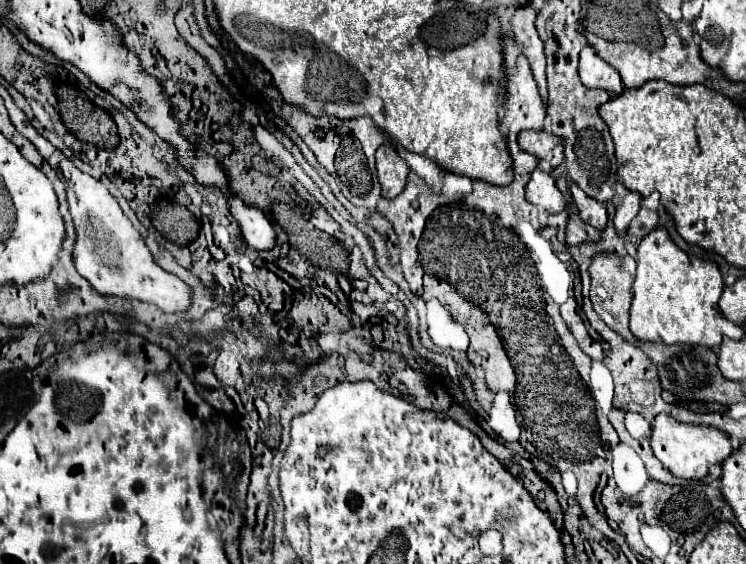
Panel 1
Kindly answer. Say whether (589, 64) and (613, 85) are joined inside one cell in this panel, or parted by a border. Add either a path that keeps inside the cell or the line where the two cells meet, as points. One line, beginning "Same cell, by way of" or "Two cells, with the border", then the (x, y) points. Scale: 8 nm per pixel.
Same cell, by way of (605, 74), (607, 83)

